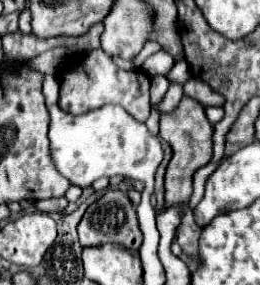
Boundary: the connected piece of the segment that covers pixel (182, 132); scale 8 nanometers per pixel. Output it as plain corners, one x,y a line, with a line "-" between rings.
183,95
179,105
171,113
161,115
159,137
173,147
173,159
165,173
165,207
173,207
173,205
189,201
191,191
193,191
191,183
193,183
195,171
205,167
213,157
211,129
213,129
213,125
209,123
209,119
205,115
205,107
187,95

